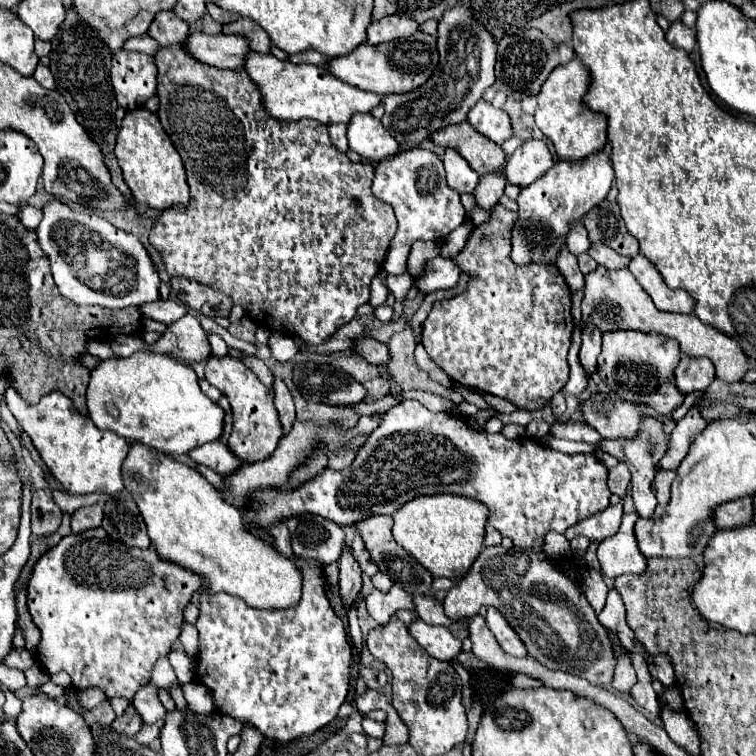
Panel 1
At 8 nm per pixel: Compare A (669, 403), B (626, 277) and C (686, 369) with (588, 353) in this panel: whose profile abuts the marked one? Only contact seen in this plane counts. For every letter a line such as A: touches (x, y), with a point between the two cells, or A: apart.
A: touches (600, 352)
B: touches (594, 326)
C: apart

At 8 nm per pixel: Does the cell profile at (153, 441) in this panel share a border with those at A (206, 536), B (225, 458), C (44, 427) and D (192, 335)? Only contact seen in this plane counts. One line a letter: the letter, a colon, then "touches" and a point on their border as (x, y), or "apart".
A: touches (153, 449)
B: touches (202, 445)
C: touches (108, 430)
D: touches (179, 360)

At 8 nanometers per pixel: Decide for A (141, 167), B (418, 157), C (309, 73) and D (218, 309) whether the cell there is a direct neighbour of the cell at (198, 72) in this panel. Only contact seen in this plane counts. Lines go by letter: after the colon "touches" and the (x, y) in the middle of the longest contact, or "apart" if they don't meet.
A: touches (181, 161)
B: touches (393, 211)
C: touches (271, 116)
D: touches (207, 285)

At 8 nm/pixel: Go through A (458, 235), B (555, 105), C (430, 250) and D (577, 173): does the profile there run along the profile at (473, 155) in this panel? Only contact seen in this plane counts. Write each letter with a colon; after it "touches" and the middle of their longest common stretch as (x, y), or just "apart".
A: apart
B: apart
C: apart
D: apart

